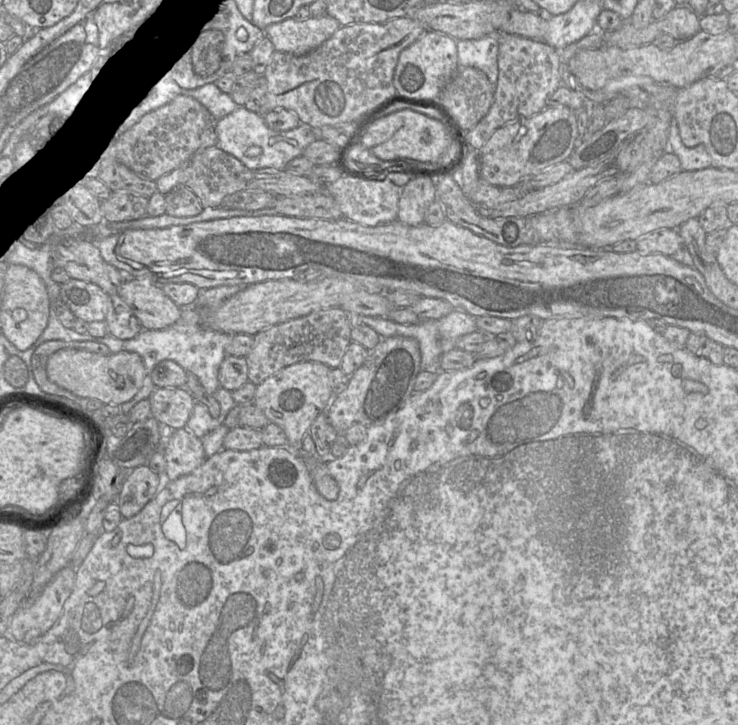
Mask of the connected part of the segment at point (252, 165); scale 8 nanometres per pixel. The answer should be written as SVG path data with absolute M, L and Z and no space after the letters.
M239 106L227 116L215 121L217 147L233 155L248 169L274 168L284 170L287 163L301 156L308 145L318 140L317 131L306 124L292 130L275 131L270 129L263 116Z

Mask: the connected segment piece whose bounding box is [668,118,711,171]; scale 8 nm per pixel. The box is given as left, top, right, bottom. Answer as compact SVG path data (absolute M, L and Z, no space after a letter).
M674 118L668 134L668 149L678 157L683 171L697 171L711 167L711 157L704 145L687 147L683 144Z

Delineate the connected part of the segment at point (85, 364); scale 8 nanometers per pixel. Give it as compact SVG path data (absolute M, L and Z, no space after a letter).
M74 348L53 353L48 358L46 372L50 381L72 394L111 405L121 405L131 400L139 392L147 376L143 360L135 352L121 351L101 355Z

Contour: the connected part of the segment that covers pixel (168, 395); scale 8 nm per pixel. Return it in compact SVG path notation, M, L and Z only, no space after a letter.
M185 387L155 388L149 396L151 416L164 428L185 428L195 404L195 398Z

